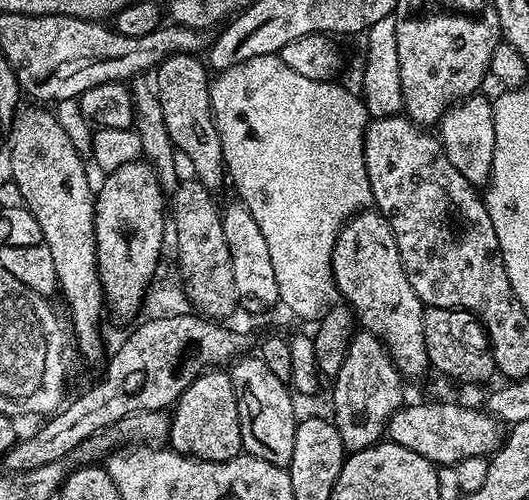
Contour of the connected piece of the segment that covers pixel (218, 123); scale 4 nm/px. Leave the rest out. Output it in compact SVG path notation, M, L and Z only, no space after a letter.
M274 53L257 55L248 61L237 63L233 67L222 70L219 77L210 82L211 111L215 115L215 126L221 139L221 151L223 152L223 164L226 176L235 184L238 200L244 201L253 211L253 219L257 219L261 232L269 246L269 255L273 259L273 272L277 279L277 291L279 292L279 305L287 308L289 312L304 317L310 323L318 322L340 300L339 289L331 278L331 260L333 259L333 247L341 227L349 217L366 210L372 204L371 188L369 187L369 175L365 171L365 151L363 150L363 136L369 124L369 116L362 96L350 93L347 89L335 85L331 81L314 81L305 79L305 75L297 75L293 67L283 62L282 56Z

